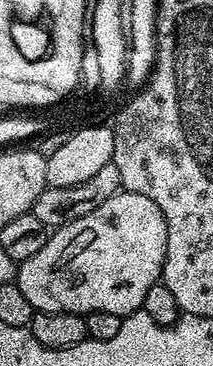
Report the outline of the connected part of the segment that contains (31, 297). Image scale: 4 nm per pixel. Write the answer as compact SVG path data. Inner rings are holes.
M123 189L108 197L104 205L92 209L92 213L57 228L47 238L40 253L17 264L16 282L20 293L24 293L28 305L32 305L35 311L85 316L92 313L116 313L125 317L133 311L142 310L148 289L160 282L167 245L168 229L164 213L160 213L160 208L149 197L144 197L144 193Z

